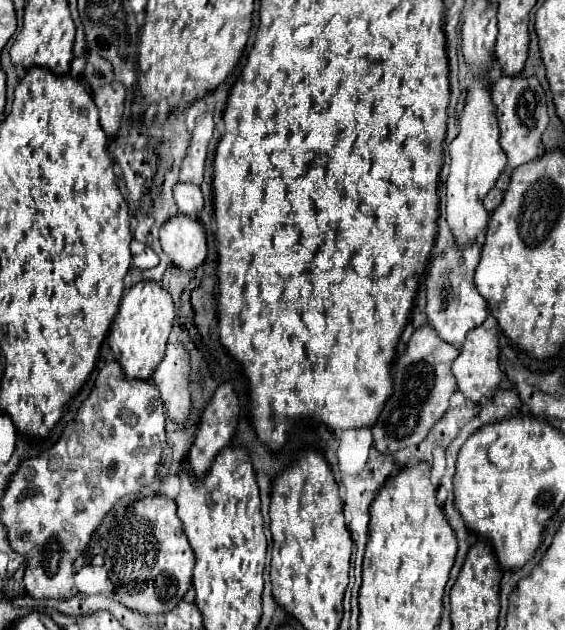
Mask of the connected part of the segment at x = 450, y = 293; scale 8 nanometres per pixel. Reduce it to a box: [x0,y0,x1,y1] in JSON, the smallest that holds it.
[426,243,488,347]

